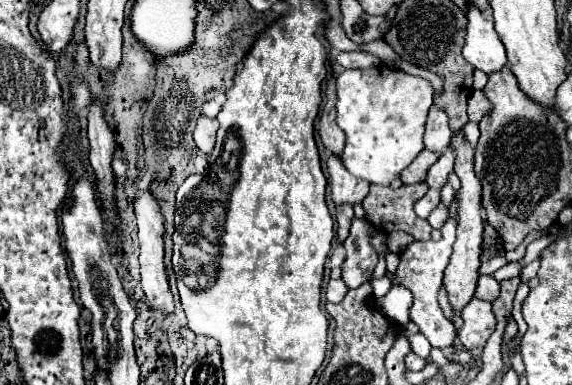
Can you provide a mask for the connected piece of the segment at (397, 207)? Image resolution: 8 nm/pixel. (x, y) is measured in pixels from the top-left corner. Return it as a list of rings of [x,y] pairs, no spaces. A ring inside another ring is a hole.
[[[415,183],[415,185],[403,185],[399,189],[391,187],[379,187],[371,185],[367,199],[363,201],[365,209],[365,219],[375,227],[379,233],[393,233],[393,231],[405,231],[413,235],[415,241],[429,241],[431,239],[431,225],[426,219],[418,217],[413,211],[413,205],[417,199],[421,199],[427,193],[427,183]]]

